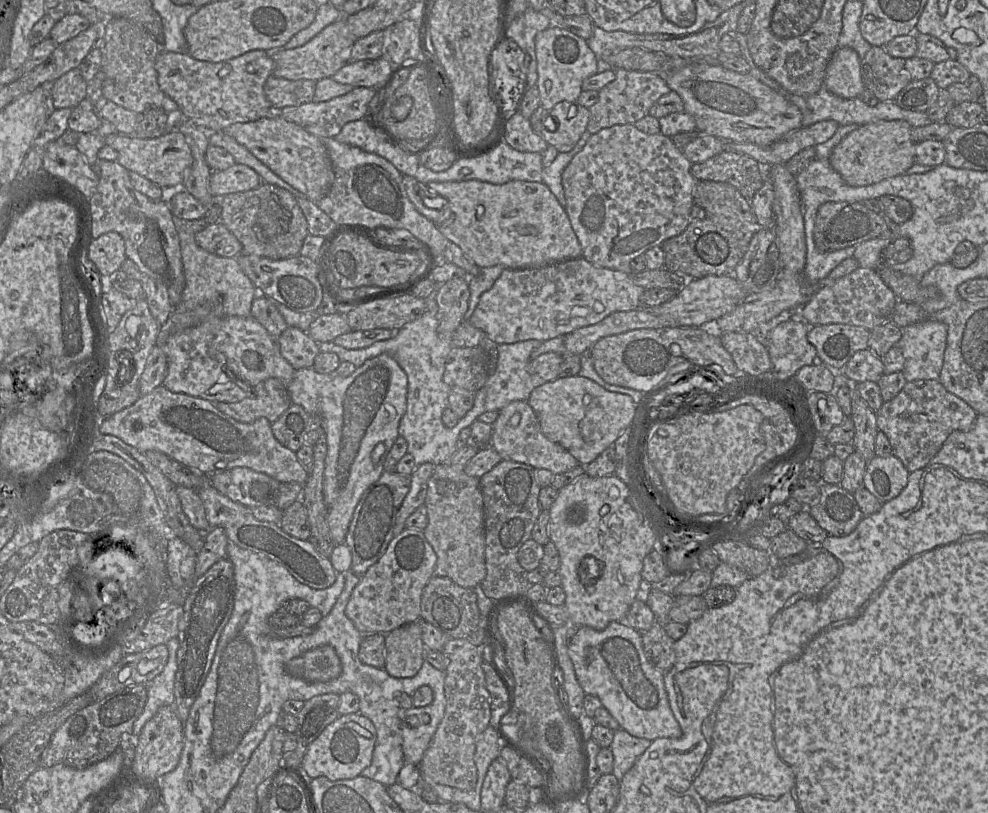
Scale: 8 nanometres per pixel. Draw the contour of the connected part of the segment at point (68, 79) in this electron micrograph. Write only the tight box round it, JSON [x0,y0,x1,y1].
[49,68,87,109]

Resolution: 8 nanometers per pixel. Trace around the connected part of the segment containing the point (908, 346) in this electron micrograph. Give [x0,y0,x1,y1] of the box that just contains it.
[896,320,947,382]

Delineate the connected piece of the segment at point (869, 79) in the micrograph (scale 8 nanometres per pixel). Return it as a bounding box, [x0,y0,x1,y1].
[861,46,912,101]

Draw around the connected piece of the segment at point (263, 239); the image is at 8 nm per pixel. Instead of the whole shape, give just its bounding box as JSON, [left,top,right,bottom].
[220,182,309,260]

